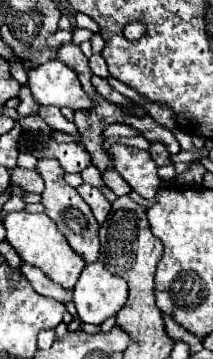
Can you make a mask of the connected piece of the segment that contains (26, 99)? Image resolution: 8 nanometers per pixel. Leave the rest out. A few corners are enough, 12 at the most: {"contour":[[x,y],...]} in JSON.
{"contour":[[28,87],[18,93],[20,115],[38,113],[38,103]]}

